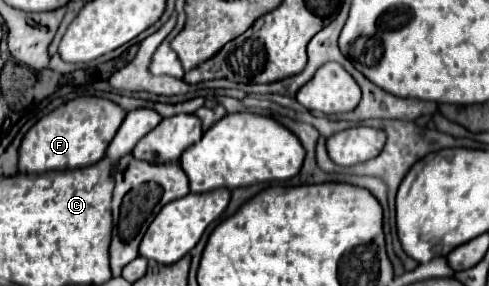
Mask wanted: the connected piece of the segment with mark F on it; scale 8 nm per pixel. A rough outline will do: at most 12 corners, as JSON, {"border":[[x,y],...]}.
{"border":[[77,97],[23,137],[19,171],[89,167],[125,111]]}

